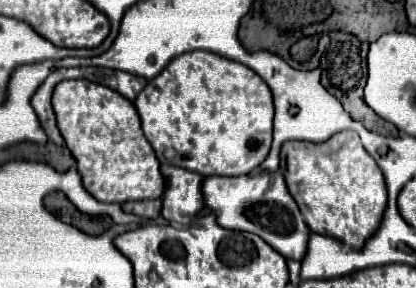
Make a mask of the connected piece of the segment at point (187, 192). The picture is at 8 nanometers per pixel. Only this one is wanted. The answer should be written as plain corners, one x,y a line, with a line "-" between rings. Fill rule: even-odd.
160,165
160,171
166,181
162,217
170,223
188,225
192,217
204,207
202,201
202,177
174,165

